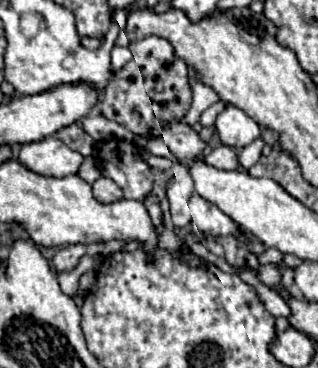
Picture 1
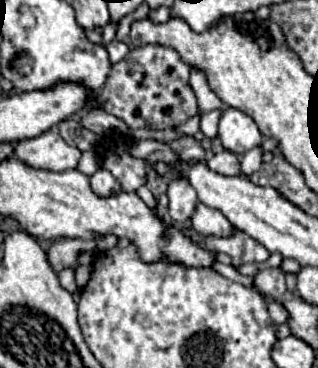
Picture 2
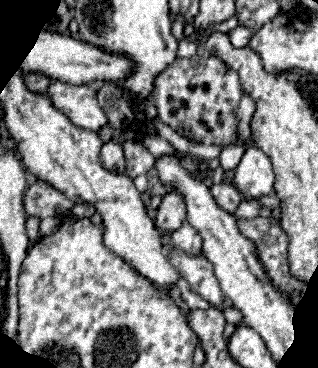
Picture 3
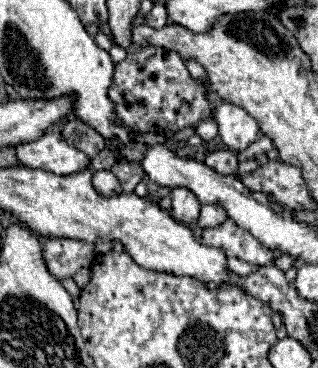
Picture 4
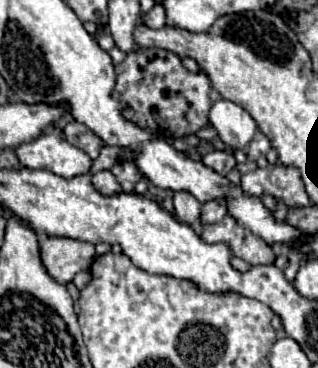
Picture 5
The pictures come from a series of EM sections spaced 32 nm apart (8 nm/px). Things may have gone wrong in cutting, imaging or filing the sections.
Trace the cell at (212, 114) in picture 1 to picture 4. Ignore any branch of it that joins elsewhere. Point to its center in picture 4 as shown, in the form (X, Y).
(208, 130)

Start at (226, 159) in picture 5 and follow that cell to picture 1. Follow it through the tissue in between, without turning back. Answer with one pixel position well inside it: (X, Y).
(224, 158)

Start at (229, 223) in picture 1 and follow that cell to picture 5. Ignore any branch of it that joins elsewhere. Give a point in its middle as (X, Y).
(213, 212)

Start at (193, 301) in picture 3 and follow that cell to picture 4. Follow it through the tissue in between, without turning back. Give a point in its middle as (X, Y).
(239, 267)

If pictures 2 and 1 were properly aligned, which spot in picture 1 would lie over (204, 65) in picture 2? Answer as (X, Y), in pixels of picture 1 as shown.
(201, 59)

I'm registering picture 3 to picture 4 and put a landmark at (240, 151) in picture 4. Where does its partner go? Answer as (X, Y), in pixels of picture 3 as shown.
(246, 194)

